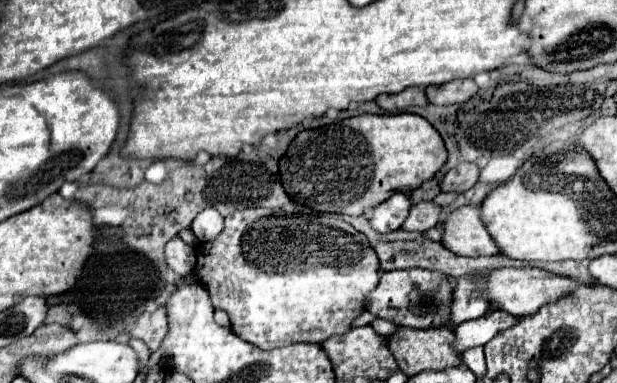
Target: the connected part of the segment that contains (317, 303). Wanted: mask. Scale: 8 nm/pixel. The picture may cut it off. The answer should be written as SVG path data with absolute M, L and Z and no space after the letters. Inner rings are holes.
M248 208L226 216L224 230L218 238L198 246L196 264L196 272L208 290L214 308L228 312L234 332L262 350L294 342L322 344L334 334L348 332L352 322L364 312L368 292L380 282L378 270L378 256L368 244L368 238L336 214L286 214L268 208ZM328 248L332 248L332 254L324 252Z

